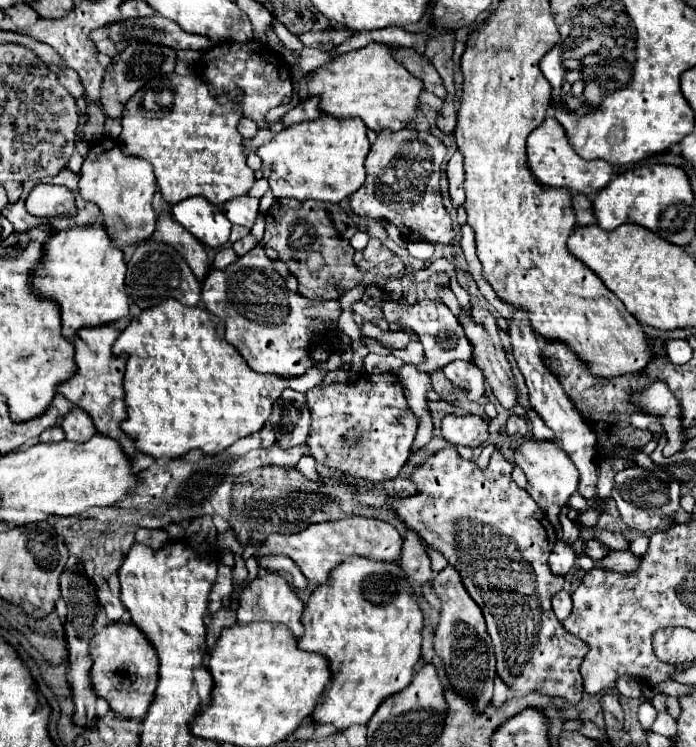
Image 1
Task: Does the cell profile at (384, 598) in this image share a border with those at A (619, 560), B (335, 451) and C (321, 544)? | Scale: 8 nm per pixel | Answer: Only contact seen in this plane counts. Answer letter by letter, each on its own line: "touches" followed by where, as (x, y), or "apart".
A: apart
B: apart
C: touches (346, 559)

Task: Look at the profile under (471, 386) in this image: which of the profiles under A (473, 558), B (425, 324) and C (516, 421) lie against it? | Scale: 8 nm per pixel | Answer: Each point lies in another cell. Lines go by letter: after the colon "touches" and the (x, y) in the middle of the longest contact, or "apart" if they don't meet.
A: apart
B: touches (456, 360)
C: apart

